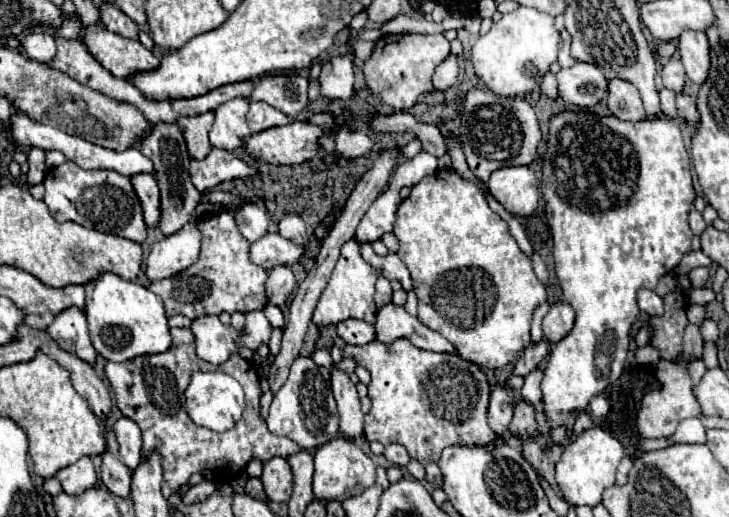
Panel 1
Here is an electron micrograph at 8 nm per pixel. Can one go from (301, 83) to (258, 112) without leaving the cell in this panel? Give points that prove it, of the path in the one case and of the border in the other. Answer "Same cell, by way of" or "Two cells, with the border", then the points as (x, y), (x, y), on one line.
Two cells, with the border (250, 101), (268, 103), (269, 105), (275, 107), (275, 109), (278, 109), (279, 111), (285, 113), (285, 115), (288, 115), (289, 117), (295, 119)

